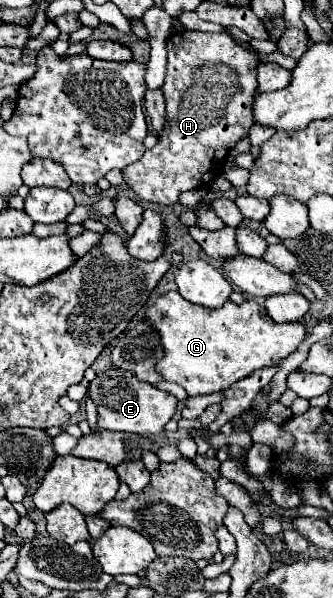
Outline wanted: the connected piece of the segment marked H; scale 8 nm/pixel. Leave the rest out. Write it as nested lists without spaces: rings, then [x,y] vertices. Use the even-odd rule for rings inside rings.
[[[181,30],[167,40],[167,76],[163,82],[163,94],[167,104],[167,116],[163,132],[159,134],[157,144],[143,154],[143,158],[127,168],[123,168],[123,180],[133,188],[137,196],[147,202],[157,204],[175,204],[177,196],[185,190],[195,190],[207,186],[221,172],[227,152],[243,140],[253,126],[251,118],[251,98],[255,96],[255,66],[259,64],[257,56],[239,46],[225,32],[195,32]]]

